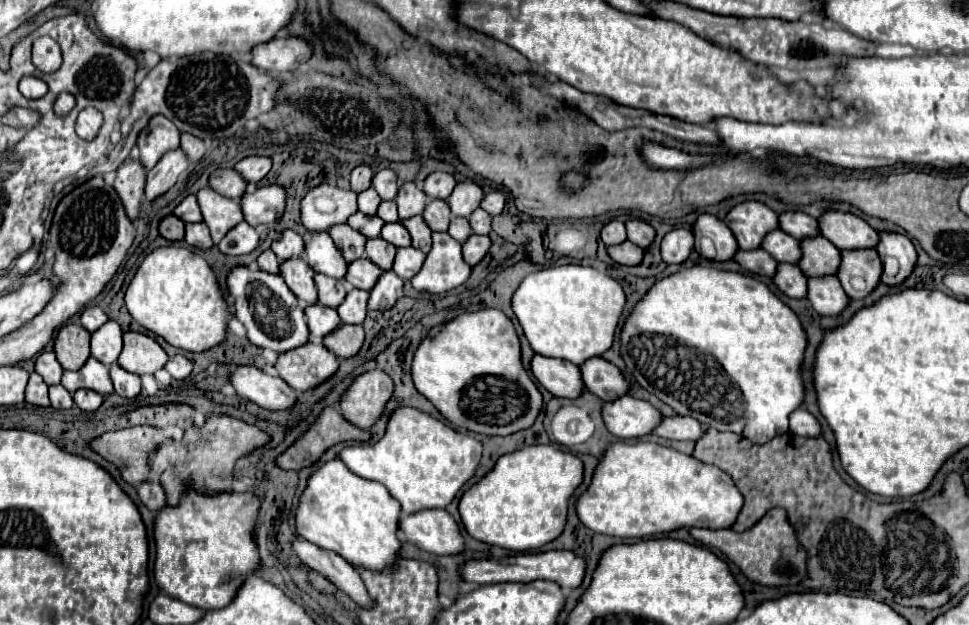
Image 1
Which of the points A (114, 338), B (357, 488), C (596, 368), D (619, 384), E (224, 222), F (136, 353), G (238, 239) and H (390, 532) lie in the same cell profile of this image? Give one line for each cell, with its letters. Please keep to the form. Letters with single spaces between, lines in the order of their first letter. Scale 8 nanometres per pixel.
A
B H
C D
E
F
G

